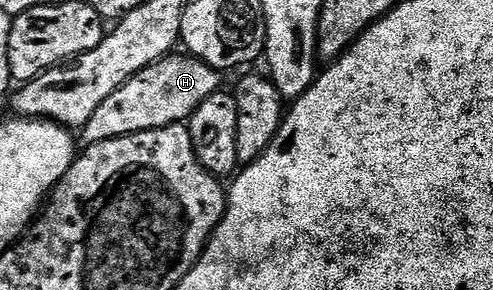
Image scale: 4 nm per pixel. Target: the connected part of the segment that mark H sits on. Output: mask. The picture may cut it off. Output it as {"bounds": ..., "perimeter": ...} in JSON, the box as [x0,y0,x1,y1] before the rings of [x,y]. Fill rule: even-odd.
{"bounds":[79,52,221,147],"perimeter":[[[173,52],[166,58],[159,58],[154,64],[139,70],[125,86],[114,92],[114,96],[106,96],[106,100],[98,104],[94,116],[90,116],[90,120],[79,131],[79,141],[89,147],[102,140],[187,123],[192,113],[210,95],[221,89],[220,78],[221,71],[207,66],[203,60],[193,58],[187,52]]]}

